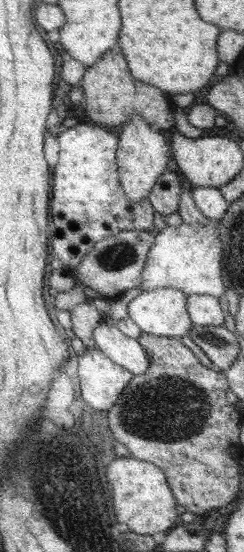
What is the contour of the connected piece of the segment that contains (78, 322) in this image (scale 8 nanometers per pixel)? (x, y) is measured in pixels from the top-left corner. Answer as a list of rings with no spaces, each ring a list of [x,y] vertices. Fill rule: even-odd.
[[[90,300],[77,305],[70,310],[72,316],[72,331],[87,348],[95,348],[93,331],[100,324],[105,322],[107,318],[104,316],[95,305],[91,304]]]

